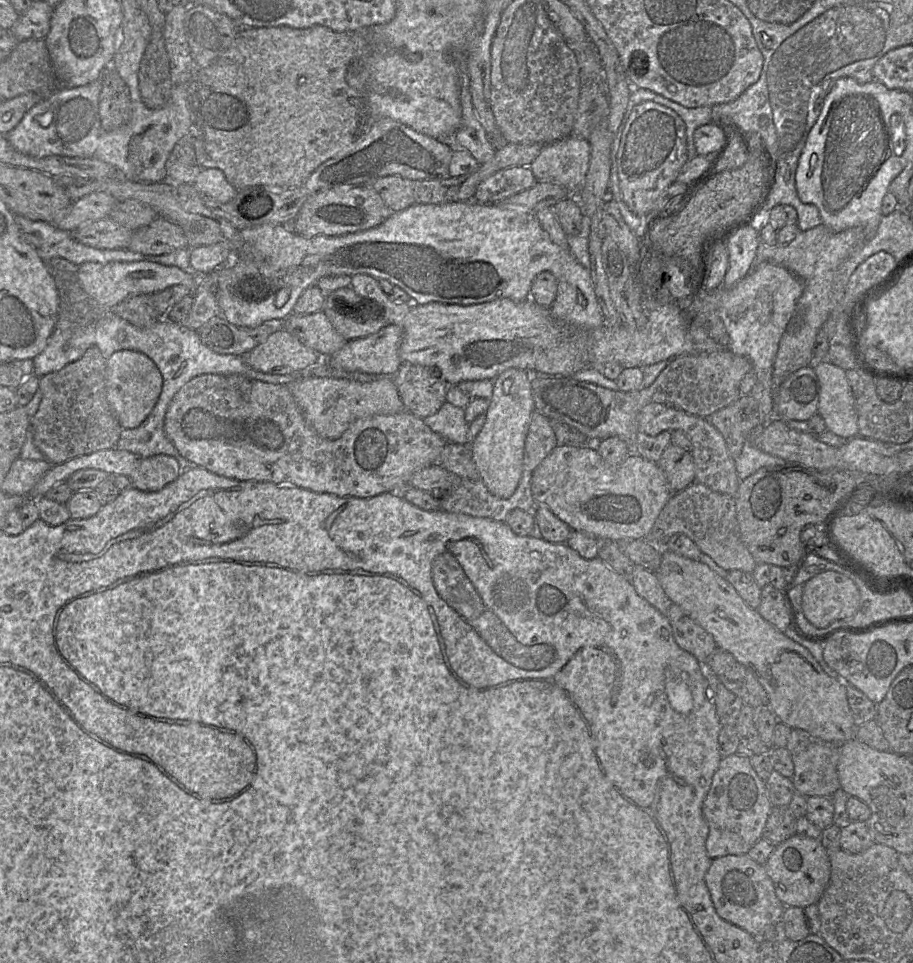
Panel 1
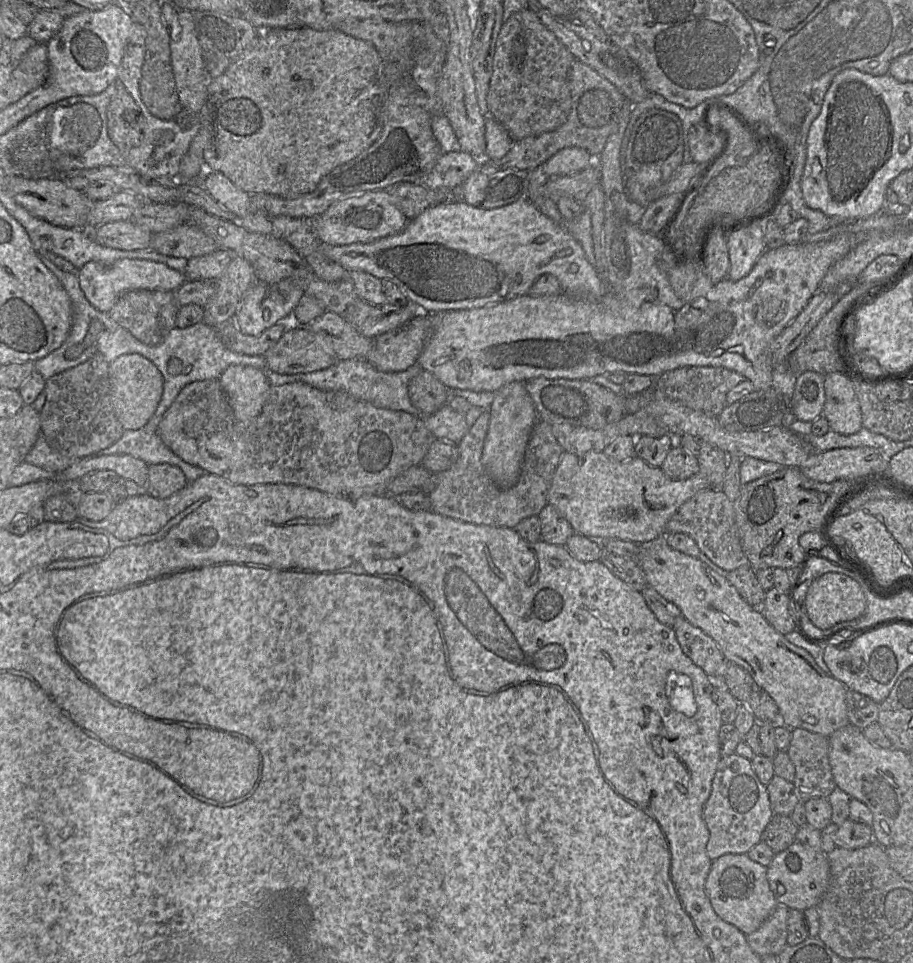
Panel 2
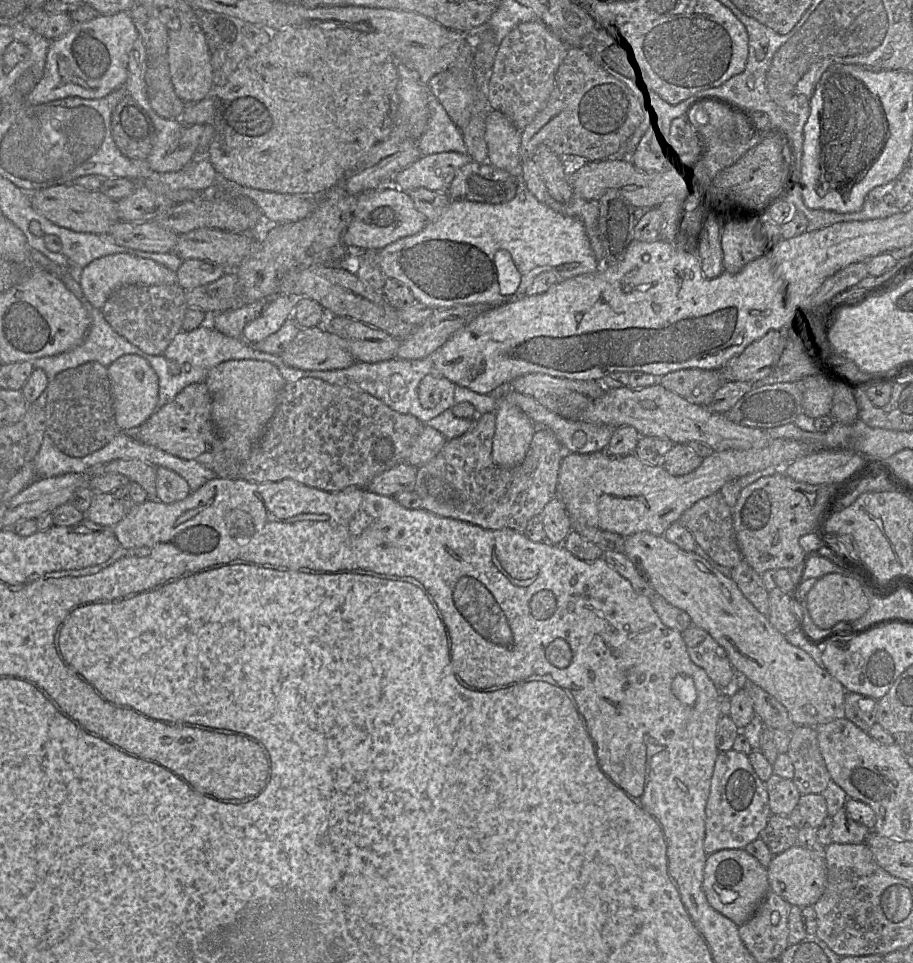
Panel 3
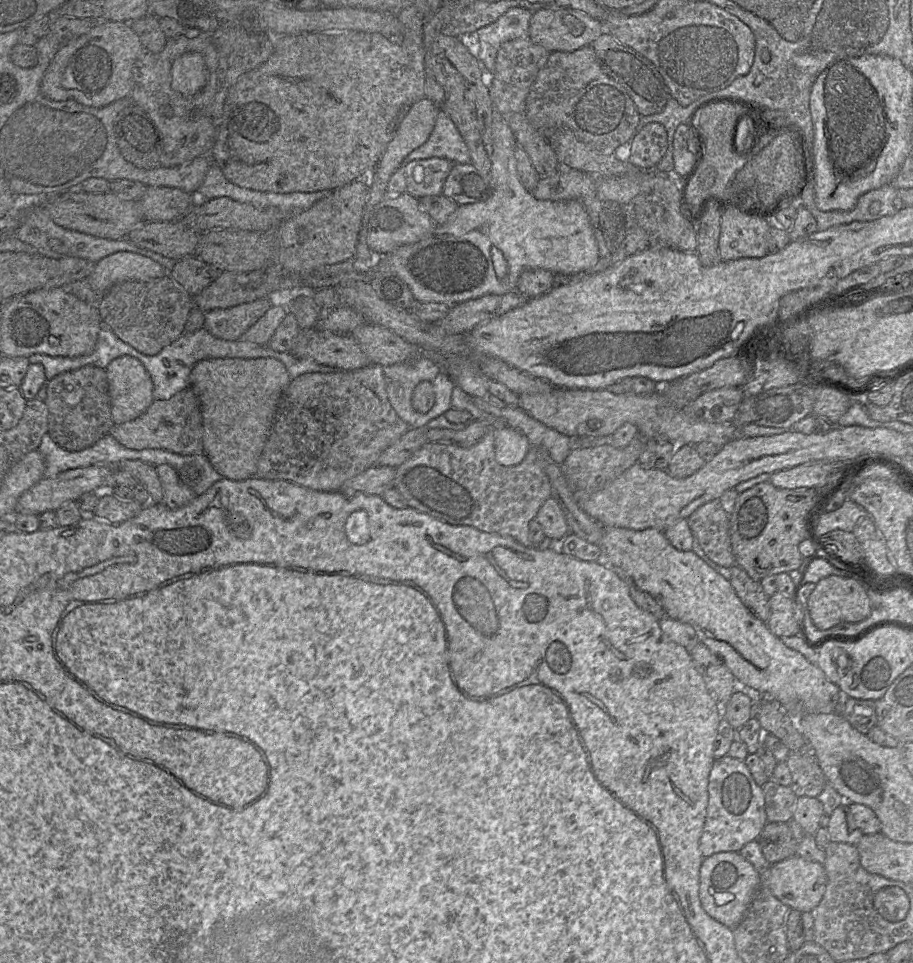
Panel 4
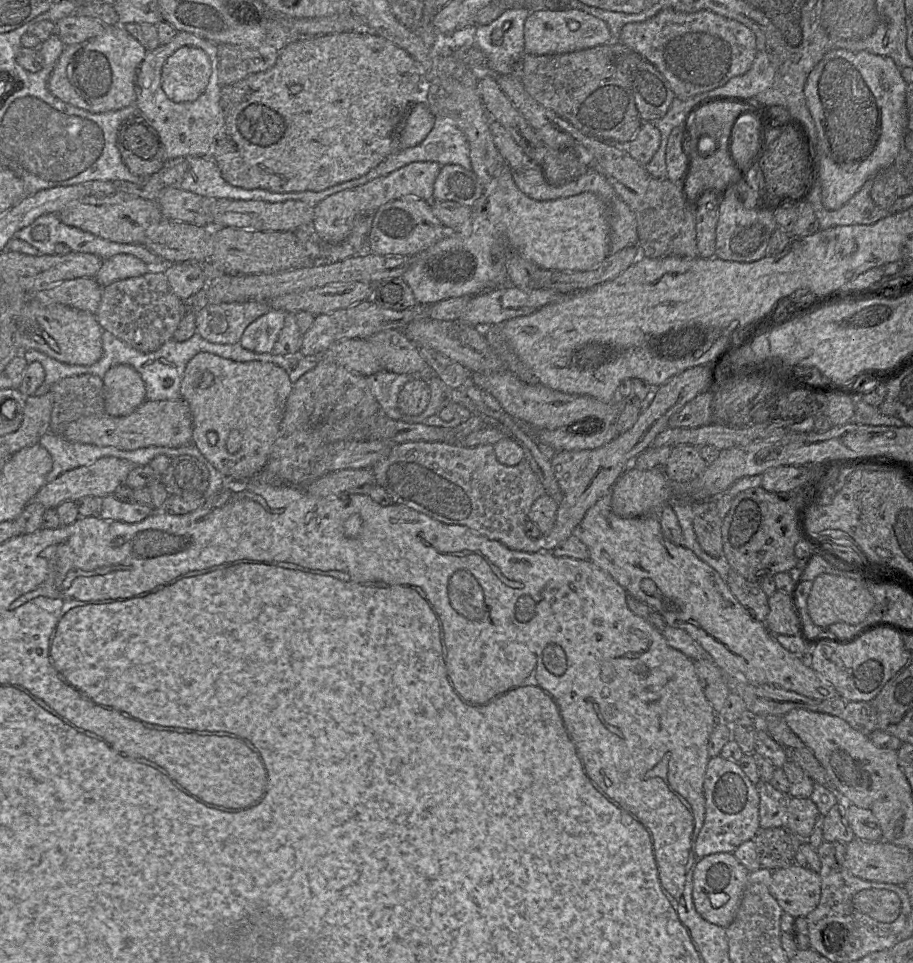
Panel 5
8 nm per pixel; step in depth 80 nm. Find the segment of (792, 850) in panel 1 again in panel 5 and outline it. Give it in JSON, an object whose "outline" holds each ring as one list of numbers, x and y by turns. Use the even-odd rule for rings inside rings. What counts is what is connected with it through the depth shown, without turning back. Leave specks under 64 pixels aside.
{"outline":[[792,863,772,871,770,893,785,913,794,918,806,917,819,904,820,875]]}

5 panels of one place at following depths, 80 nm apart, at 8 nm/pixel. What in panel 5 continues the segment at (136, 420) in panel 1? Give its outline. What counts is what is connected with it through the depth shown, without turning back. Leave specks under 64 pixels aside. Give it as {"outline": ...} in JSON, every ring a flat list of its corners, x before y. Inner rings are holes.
{"outline":[[131,366,111,367,103,378,105,413,120,417,132,413,146,400,145,384]]}

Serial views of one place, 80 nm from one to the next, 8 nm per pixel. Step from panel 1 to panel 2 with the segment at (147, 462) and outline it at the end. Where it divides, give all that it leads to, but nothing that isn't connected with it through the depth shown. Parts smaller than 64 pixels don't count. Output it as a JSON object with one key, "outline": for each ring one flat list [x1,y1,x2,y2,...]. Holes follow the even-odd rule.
{"outline":[[167,463,149,465,146,493,154,498,165,499,187,485,182,471]]}

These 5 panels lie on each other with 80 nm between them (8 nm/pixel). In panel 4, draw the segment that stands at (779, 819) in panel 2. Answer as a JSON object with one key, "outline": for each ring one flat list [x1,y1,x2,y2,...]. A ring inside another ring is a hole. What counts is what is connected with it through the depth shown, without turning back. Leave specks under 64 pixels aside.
{"outline":[[767,822,757,841,771,865,796,855,798,843,785,822]]}

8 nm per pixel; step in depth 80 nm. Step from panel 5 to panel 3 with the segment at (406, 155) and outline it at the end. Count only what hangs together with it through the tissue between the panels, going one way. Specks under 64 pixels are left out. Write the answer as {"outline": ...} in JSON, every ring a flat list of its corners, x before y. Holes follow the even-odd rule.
{"outline":[[428,98,430,117,421,138,417,141,422,156,440,152,467,153,461,130,451,120,437,98]]}

